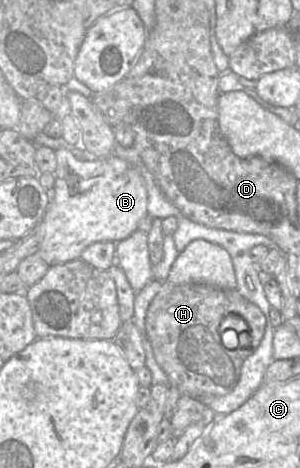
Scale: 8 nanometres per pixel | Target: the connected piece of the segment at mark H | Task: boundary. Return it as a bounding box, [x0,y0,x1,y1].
[145,281,267,398]

